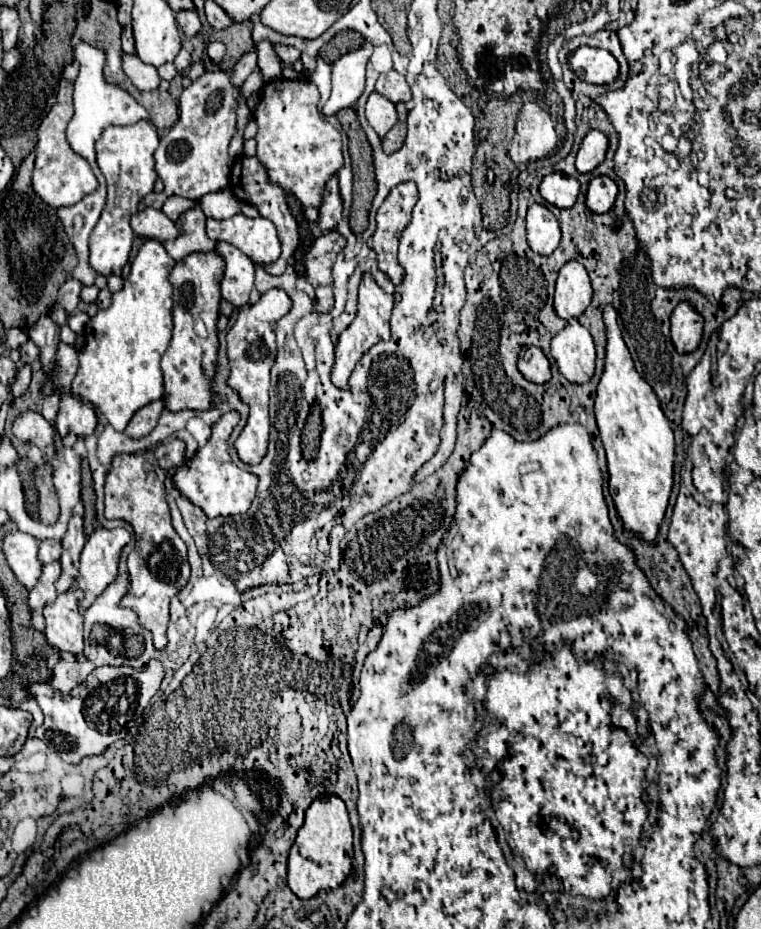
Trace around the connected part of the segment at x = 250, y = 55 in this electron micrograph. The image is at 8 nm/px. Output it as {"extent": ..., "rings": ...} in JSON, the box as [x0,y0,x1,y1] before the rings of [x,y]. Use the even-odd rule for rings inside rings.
{"extent":[231,48,257,86],"rings":[[[257,48],[249,50],[247,54],[243,54],[241,60],[235,64],[235,68],[233,68],[233,78],[231,78],[233,84],[241,86],[255,66],[257,66]]]}

